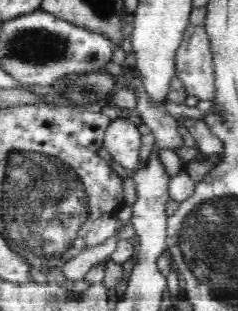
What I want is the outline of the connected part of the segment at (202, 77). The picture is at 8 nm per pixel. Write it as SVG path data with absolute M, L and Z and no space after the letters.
M189 25L184 31L183 42L176 50L175 55L175 75L181 79L185 85L185 91L201 97L201 99L213 99L215 91L215 76L213 69L211 42L207 38L205 25Z

